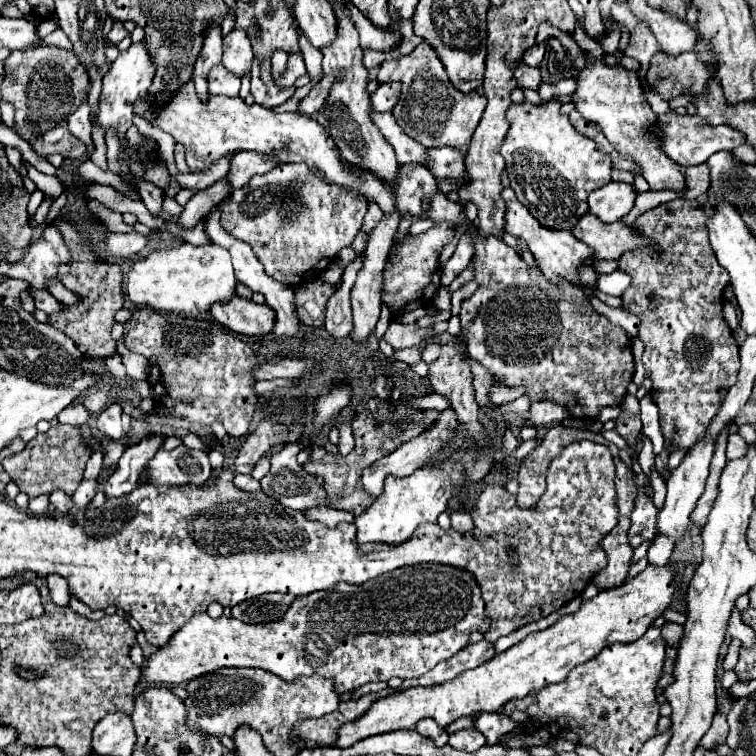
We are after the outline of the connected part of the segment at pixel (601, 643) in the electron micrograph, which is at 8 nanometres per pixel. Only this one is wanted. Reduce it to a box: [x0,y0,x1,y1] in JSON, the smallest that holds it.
[336,564,676,748]

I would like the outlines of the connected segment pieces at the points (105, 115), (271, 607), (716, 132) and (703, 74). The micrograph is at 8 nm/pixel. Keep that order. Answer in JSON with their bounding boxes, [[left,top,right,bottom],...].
[[96,40,156,136],[232,594,294,624],[652,110,744,166],[646,38,718,102]]

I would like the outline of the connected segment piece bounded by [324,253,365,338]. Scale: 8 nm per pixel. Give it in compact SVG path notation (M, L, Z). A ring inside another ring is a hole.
M365 253L357 256L345 269L340 288L330 296L326 304L324 328L334 338L344 338L352 332L352 310L350 310L350 293L362 268Z

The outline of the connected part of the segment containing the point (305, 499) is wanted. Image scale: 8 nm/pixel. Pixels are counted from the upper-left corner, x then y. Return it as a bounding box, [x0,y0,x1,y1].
[260,442,328,510]

